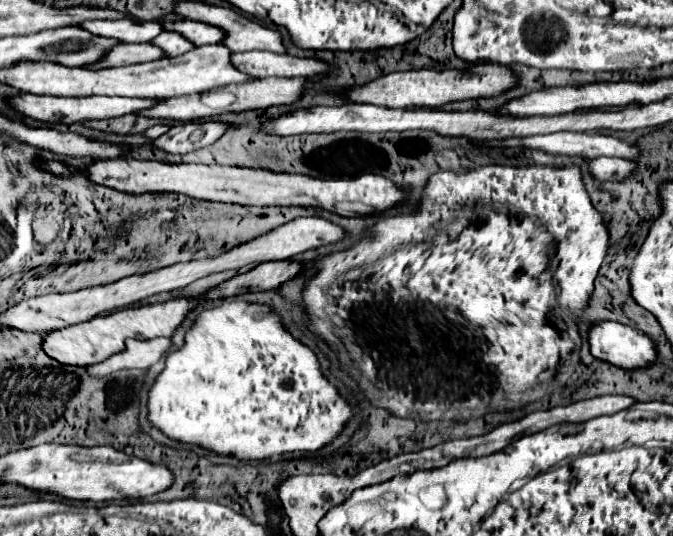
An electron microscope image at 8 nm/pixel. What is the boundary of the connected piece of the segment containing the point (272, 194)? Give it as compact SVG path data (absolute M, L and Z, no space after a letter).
M135 158L119 160L99 160L85 170L85 174L103 186L127 192L127 194L145 194L145 192L179 192L199 200L213 202L235 202L249 206L319 206L341 216L371 214L377 210L387 210L401 202L403 192L383 180L383 176L359 176L355 180L319 180L303 174L273 174L253 168L235 168L235 166L203 166L203 164L163 164L147 162Z

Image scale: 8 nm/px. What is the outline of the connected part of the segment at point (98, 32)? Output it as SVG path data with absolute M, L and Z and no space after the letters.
M87 20L79 24L95 36L117 38L121 42L151 42L163 32L161 22L137 22L137 20Z

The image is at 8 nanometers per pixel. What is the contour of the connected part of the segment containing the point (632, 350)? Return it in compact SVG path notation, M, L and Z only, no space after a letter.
M601 322L589 334L593 356L619 364L623 368L637 368L655 358L655 346L643 332L615 322Z

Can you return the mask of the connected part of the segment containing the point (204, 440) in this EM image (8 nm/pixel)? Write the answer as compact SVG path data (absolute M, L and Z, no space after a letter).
M223 302L221 306L213 308L213 310L205 310L197 316L195 324L187 330L185 334L185 344L171 352L167 356L167 366L165 370L159 374L157 382L151 386L149 390L149 420L153 422L153 426L161 428L169 438L173 440L183 440L183 442L191 442L191 444L199 444L207 450L213 450L217 454L233 454L239 460L263 460L263 458L271 458L271 456L281 456L285 452L295 452L295 450L319 450L321 446L329 444L343 428L343 424L351 418L351 408L349 404L339 396L339 392L321 376L319 372L319 362L313 356L313 352L303 346L301 342L297 342L279 322L277 316L273 316L269 312L269 308L259 306L259 304L247 304L247 302Z

